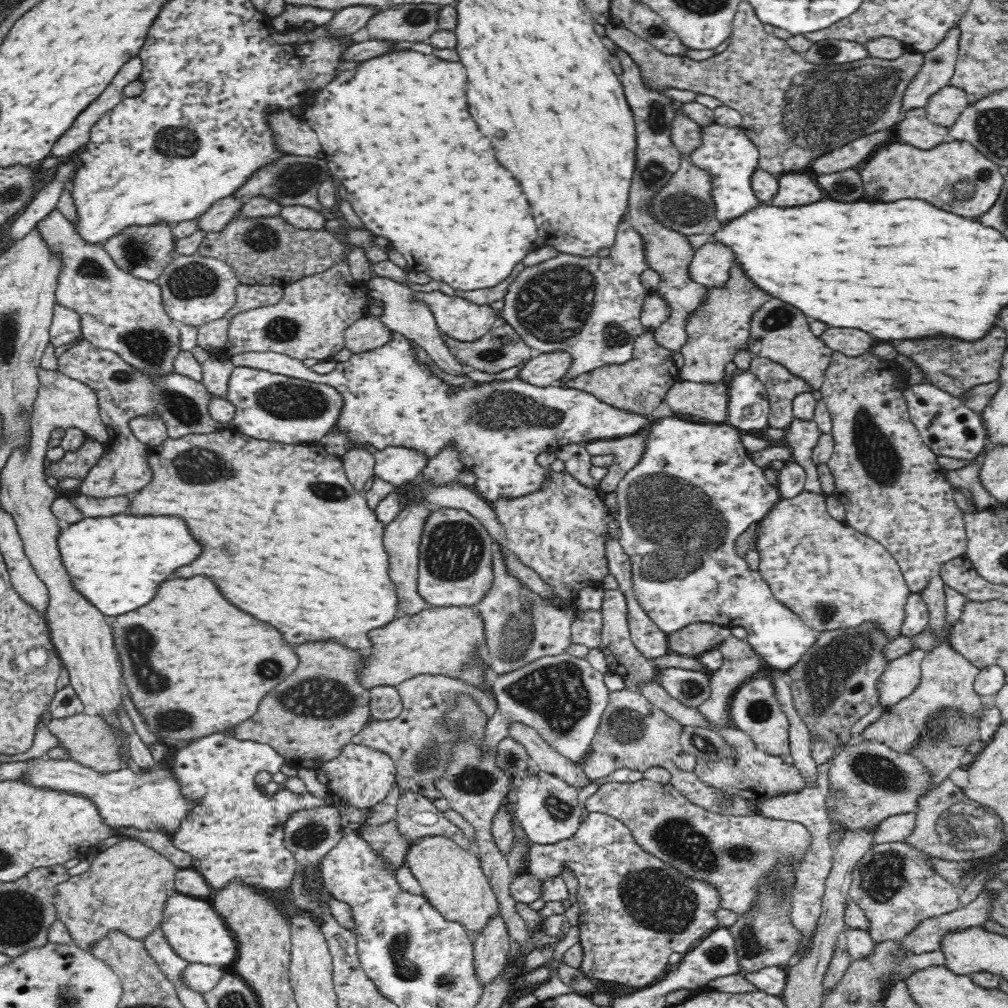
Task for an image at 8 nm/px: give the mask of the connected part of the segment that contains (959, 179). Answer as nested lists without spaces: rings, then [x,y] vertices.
[[[947,139],[934,148],[918,149],[900,141],[880,146],[870,160],[860,166],[860,174],[864,178],[866,196],[870,198],[878,198],[882,202],[922,198],[950,212],[952,208],[948,204],[956,200],[958,204],[954,206],[954,214],[977,220],[976,216],[988,212],[1001,193],[1004,176],[998,168],[968,142]]]

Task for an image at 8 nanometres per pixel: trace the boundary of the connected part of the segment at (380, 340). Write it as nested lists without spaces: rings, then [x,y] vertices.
[[[368,313],[345,330],[345,347],[352,353],[375,349],[390,341],[393,333],[380,320],[380,315]]]

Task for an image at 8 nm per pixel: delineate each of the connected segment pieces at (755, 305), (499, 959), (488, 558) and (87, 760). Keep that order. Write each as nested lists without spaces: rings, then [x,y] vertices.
[[[734,264],[728,269],[728,280],[721,287],[705,286],[705,297],[701,305],[685,318],[687,342],[680,353],[684,357],[684,366],[679,369],[681,379],[692,382],[716,382],[726,380],[722,371],[728,362],[732,362],[738,352],[750,350],[750,320],[752,316],[770,300],[768,294],[758,290],[748,276],[740,272]]]
[[[500,915],[492,918],[473,941],[474,975],[480,986],[493,984],[505,972],[510,941],[507,926]]]
[[[432,507],[422,527],[418,563],[418,594],[440,607],[474,607],[493,579],[494,540],[478,518],[466,510]]]
[[[82,713],[68,718],[51,719],[48,722],[48,728],[53,738],[58,741],[57,746],[66,750],[72,761],[93,768],[102,774],[124,768],[122,759],[118,757],[119,746],[117,746],[115,734],[109,730],[107,722],[104,722],[100,715]]]

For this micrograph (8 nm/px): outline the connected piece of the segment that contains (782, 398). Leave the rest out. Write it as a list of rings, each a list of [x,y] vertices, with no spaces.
[[[755,357],[749,371],[757,376],[767,390],[769,397],[768,425],[786,430],[792,422],[793,398],[801,392],[808,392],[809,384],[796,378],[785,366],[764,357]]]

